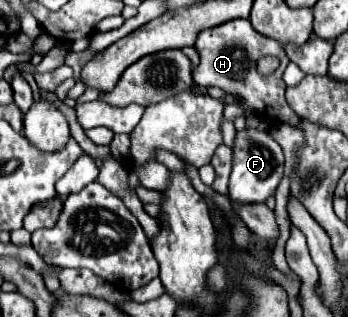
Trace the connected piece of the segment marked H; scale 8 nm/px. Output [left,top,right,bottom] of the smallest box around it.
[192,19,300,127]

